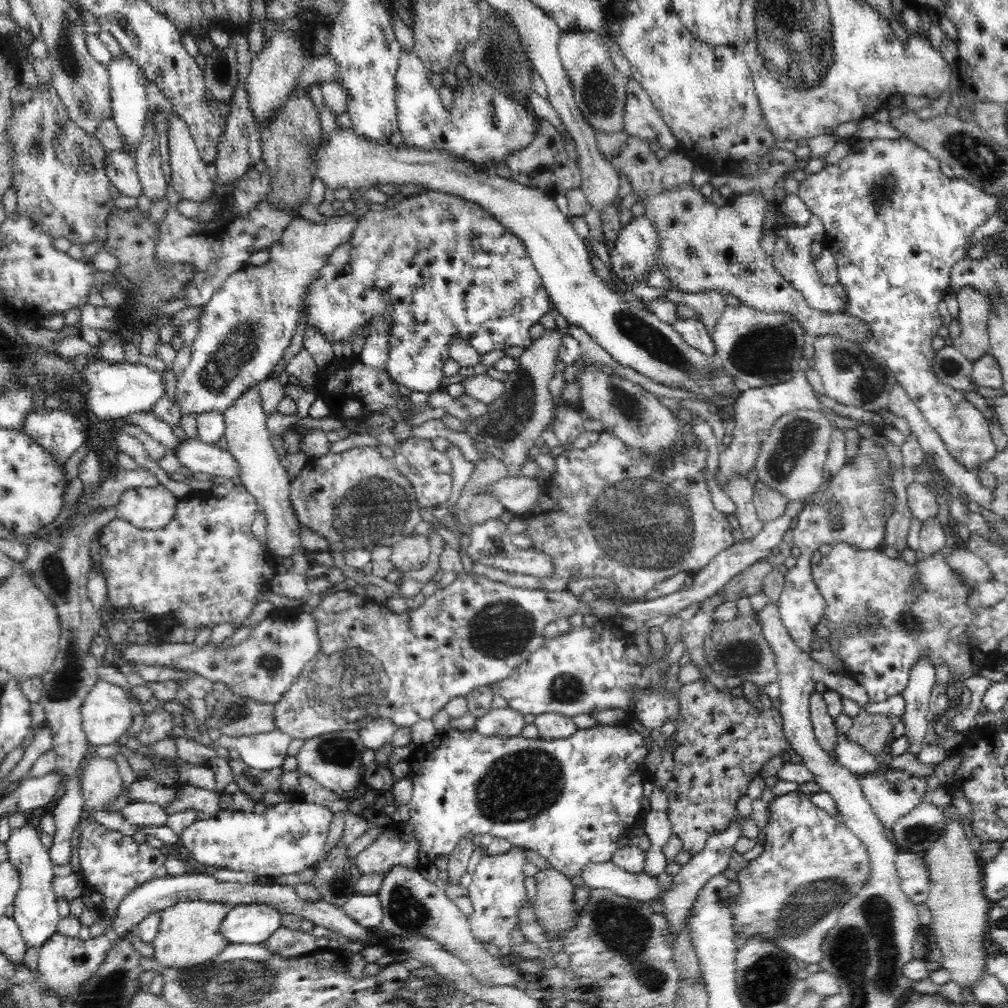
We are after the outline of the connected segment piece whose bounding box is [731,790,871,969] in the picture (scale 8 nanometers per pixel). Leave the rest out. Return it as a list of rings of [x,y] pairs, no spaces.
[[[799,790],[778,795],[770,804],[770,816],[765,827],[765,850],[756,860],[738,872],[742,892],[734,898],[738,908],[732,909],[733,930],[746,936],[760,936],[774,947],[784,951],[812,969],[823,960],[823,945],[827,932],[835,927],[840,908],[865,887],[871,872],[871,859],[867,846],[844,825],[842,820],[818,808],[810,794]]]

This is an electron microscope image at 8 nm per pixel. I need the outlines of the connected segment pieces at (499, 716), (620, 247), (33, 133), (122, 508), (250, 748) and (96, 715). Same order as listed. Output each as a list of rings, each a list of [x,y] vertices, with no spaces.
[[[510,707],[493,708],[484,716],[478,717],[475,729],[480,735],[515,737],[521,734],[526,726],[524,715]]]
[[[644,215],[632,217],[628,224],[620,227],[618,236],[614,240],[614,246],[610,247],[610,264],[613,274],[626,284],[644,284],[648,278],[650,270],[656,270],[652,267],[653,256],[657,251],[657,234],[653,230],[652,222]]]
[[[20,86],[12,94],[14,112],[9,129],[14,157],[14,180],[18,190],[18,215],[30,217],[52,238],[68,238],[74,244],[100,240],[106,244],[110,210],[116,210],[109,195],[111,181],[105,172],[107,149],[96,137],[71,120],[66,105],[52,86]]]
[[[158,484],[154,487],[125,489],[115,504],[118,517],[140,530],[164,528],[176,512],[176,497],[168,488]]]
[[[273,730],[257,735],[232,737],[218,736],[218,745],[227,749],[238,750],[240,758],[250,768],[274,768],[282,766],[288,752],[291,739],[282,731]]]
[[[99,679],[94,683],[92,690],[85,696],[81,704],[81,723],[85,738],[92,746],[117,743],[122,734],[130,729],[134,711],[132,702],[129,700],[126,691],[120,686]]]

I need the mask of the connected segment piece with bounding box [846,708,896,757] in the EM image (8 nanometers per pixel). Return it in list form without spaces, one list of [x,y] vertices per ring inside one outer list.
[[[863,708],[853,718],[853,725],[847,732],[847,739],[865,748],[876,757],[884,750],[890,740],[891,730],[896,724],[889,716],[870,714]]]

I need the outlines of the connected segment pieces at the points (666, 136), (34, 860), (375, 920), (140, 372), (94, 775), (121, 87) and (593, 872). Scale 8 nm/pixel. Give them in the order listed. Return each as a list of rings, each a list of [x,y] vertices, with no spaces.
[[[633,78],[627,80],[626,88],[625,132],[648,143],[658,142],[661,148],[668,151],[678,151],[678,139],[672,135],[670,128],[653,106],[650,95]]]
[[[28,821],[23,828],[12,828],[10,838],[6,842],[8,857],[21,877],[21,886],[17,898],[13,902],[13,917],[21,930],[25,944],[29,948],[40,950],[48,937],[58,931],[57,922],[60,915],[57,911],[57,897],[52,889],[53,865],[49,850],[40,841],[38,828]]]
[[[356,894],[346,901],[342,907],[348,918],[366,928],[377,930],[383,919],[383,908],[377,894],[363,896]]]
[[[91,359],[84,366],[83,378],[87,382],[85,400],[87,407],[98,419],[130,418],[134,413],[149,412],[159,399],[163,398],[165,391],[165,379],[162,372],[155,372],[145,366],[144,361],[137,364],[122,361],[121,364],[113,364],[102,359]]]
[[[98,755],[88,761],[79,780],[85,800],[84,818],[97,810],[108,811],[108,806],[118,798],[124,786],[114,759]]]
[[[128,55],[114,58],[107,66],[110,77],[109,106],[110,116],[117,124],[118,135],[120,135],[121,150],[128,155],[135,156],[136,147],[140,140],[144,138],[144,121],[148,117],[149,105],[146,96],[146,73],[142,71],[140,65],[134,64]]]
[[[611,861],[586,866],[581,877],[590,889],[610,890],[642,903],[660,902],[666,892],[654,876],[625,872]]]

